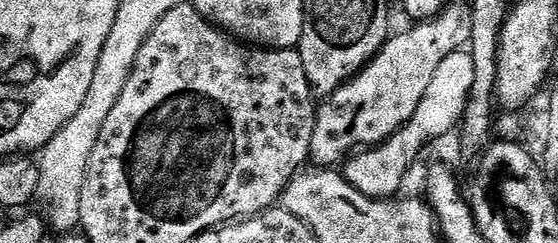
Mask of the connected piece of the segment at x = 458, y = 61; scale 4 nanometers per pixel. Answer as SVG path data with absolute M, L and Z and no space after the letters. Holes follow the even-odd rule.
M457 50L447 55L443 62L439 63L431 84L424 92L419 107L415 109L412 117L404 126L396 130L384 143L368 149L354 152L343 165L343 176L349 185L356 189L362 188L364 194L371 198L392 198L396 193L409 169L418 159L421 151L431 142L453 132L460 126L460 121L465 115L466 103L470 95L475 76L473 57L468 50ZM363 169L370 169L371 177L365 182Z

